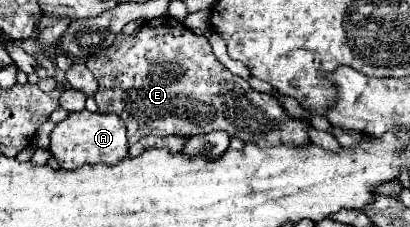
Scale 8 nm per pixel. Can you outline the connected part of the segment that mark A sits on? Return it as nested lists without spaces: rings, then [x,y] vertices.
[[[70,113],[64,121],[60,121],[52,135],[50,135],[50,151],[58,159],[60,167],[64,169],[78,169],[84,163],[108,163],[114,165],[120,161],[120,157],[128,157],[128,141],[126,141],[126,129],[120,117],[114,113]]]

